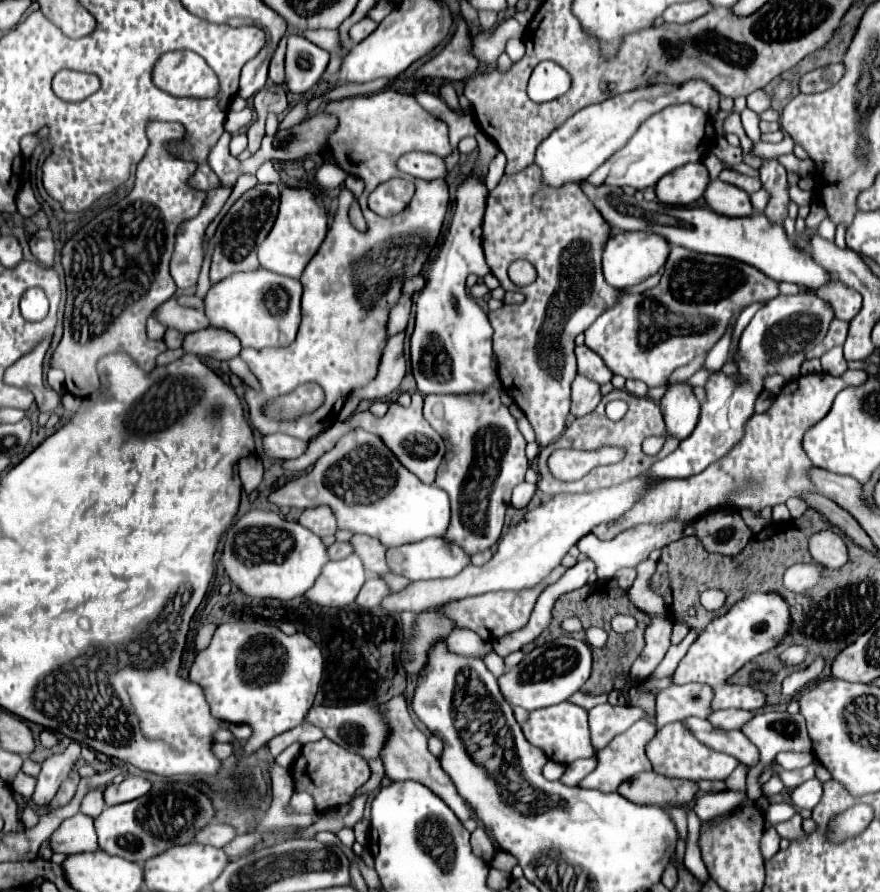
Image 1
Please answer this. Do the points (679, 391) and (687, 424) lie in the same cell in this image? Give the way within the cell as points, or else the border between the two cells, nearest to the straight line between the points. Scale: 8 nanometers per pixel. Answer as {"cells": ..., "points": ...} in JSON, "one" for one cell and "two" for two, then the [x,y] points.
{"cells":"one","points":[[681,408]]}

